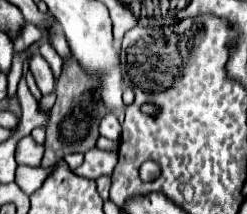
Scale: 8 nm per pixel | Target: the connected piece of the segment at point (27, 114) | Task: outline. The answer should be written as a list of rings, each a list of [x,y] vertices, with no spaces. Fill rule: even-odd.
[[[21,77],[21,81],[19,81],[17,99],[19,99],[19,105],[21,105],[21,123],[19,123],[19,127],[17,127],[17,135],[19,135],[19,137],[29,135],[35,127],[47,125],[49,113],[41,113],[41,111],[39,111],[37,99],[31,95],[25,77]]]

